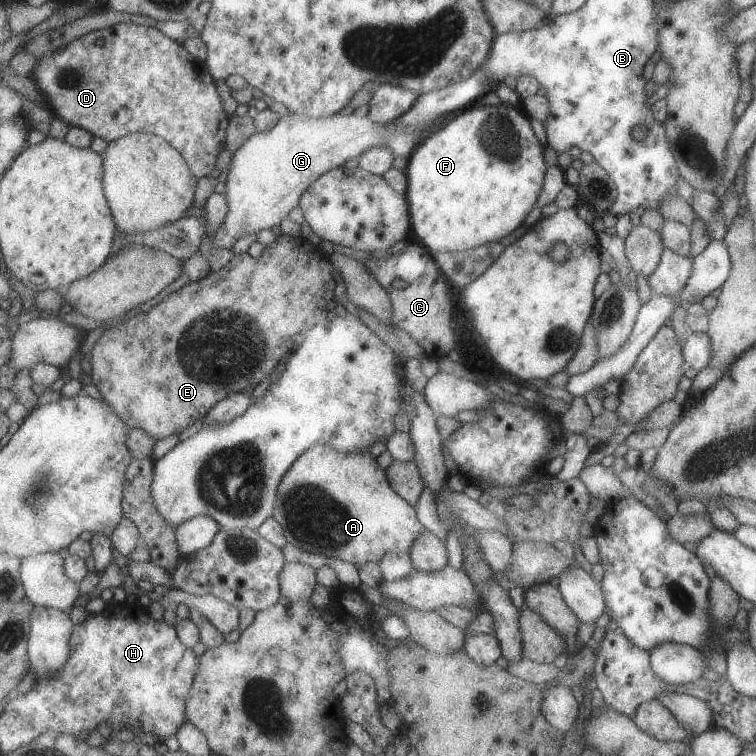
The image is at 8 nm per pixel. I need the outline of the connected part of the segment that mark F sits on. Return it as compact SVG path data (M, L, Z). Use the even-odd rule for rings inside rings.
M475 104L468 105L455 118L449 120L443 128L433 132L419 142L410 154L404 176L406 177L406 190L404 198L407 204L410 230L413 236L417 238L419 244L423 244L425 250L429 253L438 251L458 252L467 251L474 247L483 246L488 243L498 242L501 238L508 236L513 230L523 222L529 211L536 206L536 199L542 188L542 181L548 166L544 162L543 152L545 147L539 144L533 130L530 126L530 118L525 114L521 107L509 107L508 105L499 104L496 106L483 106Z

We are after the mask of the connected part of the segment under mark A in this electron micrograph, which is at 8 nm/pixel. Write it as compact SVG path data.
M320 443L309 448L285 476L274 518L293 547L361 567L364 563L379 563L387 552L408 553L413 542L426 530L417 521L414 509L389 487L384 470L367 449L347 455L334 450L330 443Z

